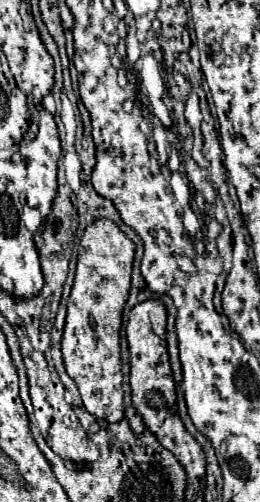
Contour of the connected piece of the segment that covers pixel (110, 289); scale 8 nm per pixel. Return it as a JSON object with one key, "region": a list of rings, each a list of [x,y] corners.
{"region":[[[98,219],[86,227],[78,249],[78,267],[68,299],[68,317],[62,337],[66,373],[74,379],[86,411],[108,423],[124,419],[120,325],[122,309],[130,291],[132,261],[134,243],[110,219]]]}

